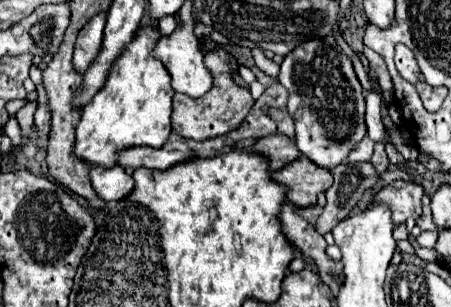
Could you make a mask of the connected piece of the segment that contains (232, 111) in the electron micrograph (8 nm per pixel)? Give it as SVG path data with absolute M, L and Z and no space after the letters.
M214 48L208 50L204 56L205 66L212 72L213 84L212 88L198 100L184 96L184 94L176 94L174 96L174 110L172 110L172 130L176 134L180 134L182 138L194 138L194 140L206 140L206 138L214 138L214 136L222 136L226 132L230 132L232 128L238 128L240 122L244 120L244 116L250 112L254 98L250 94L248 88L242 88L234 82L234 74L238 72L238 62L236 58L226 52L224 48Z

